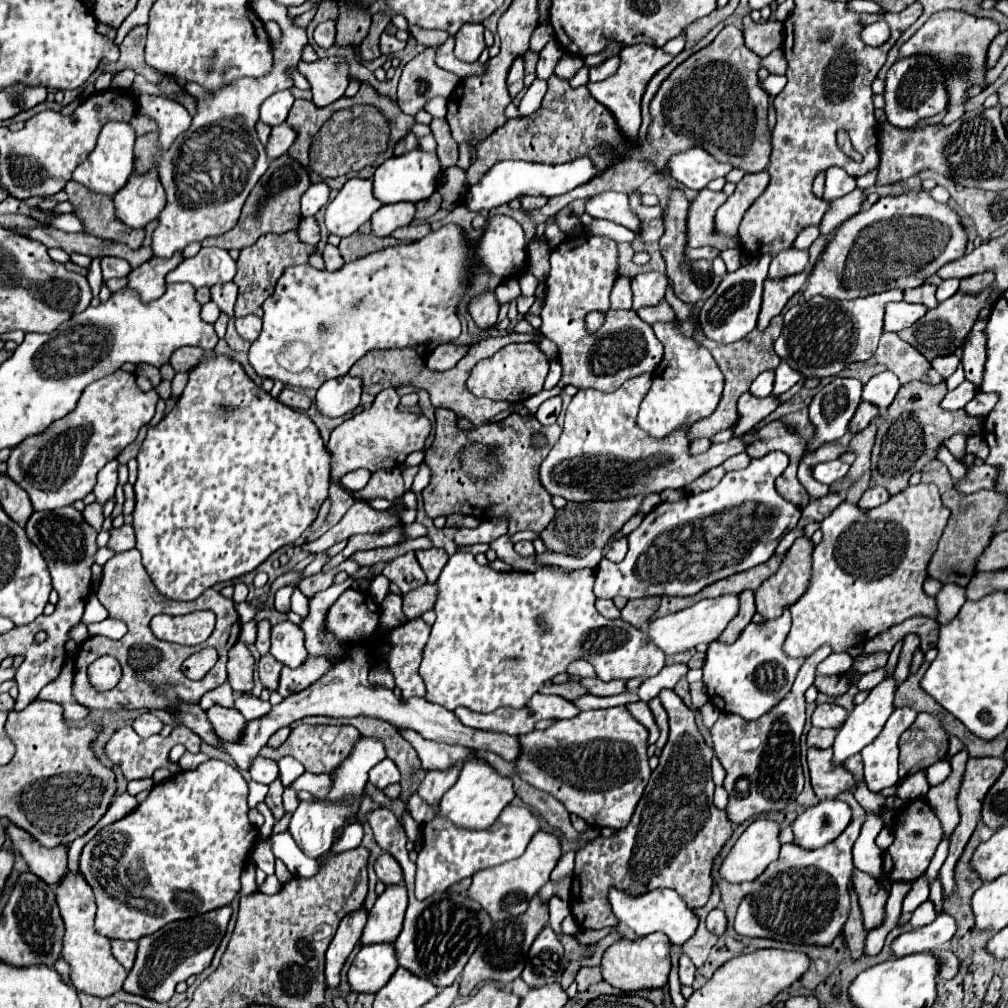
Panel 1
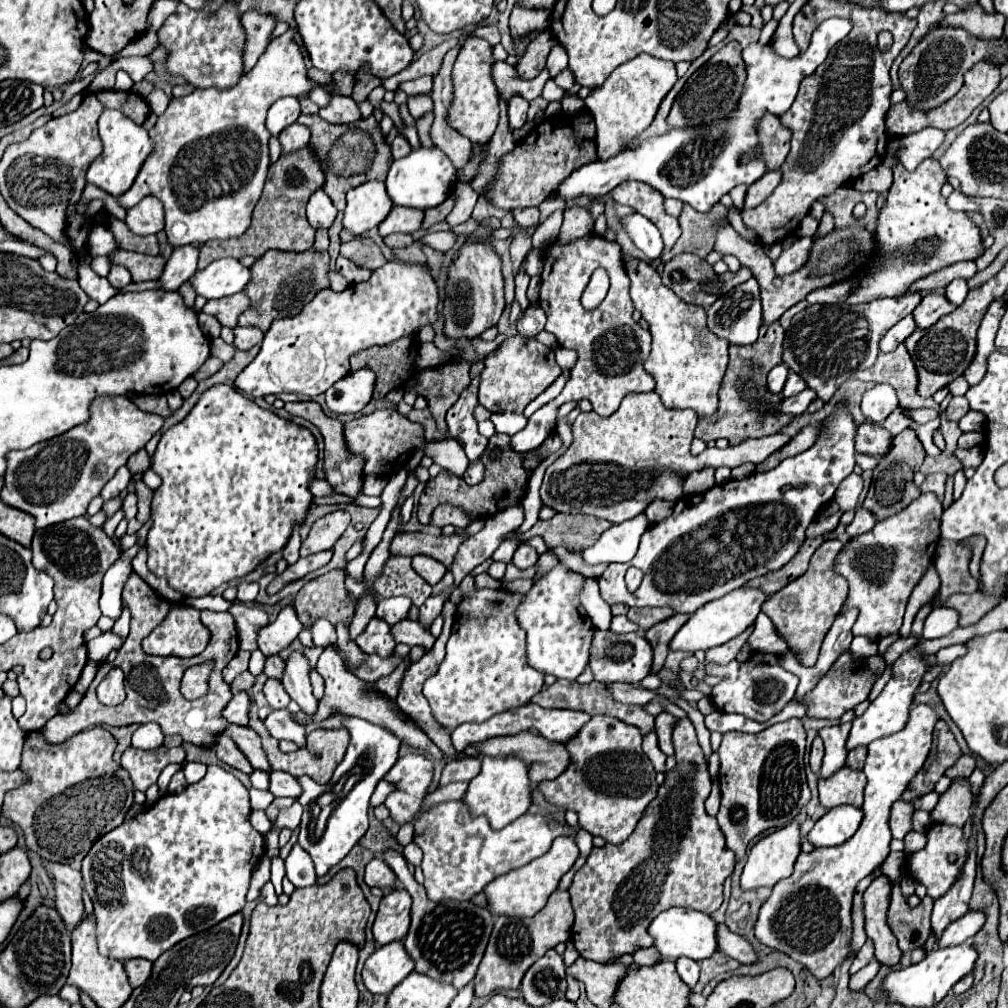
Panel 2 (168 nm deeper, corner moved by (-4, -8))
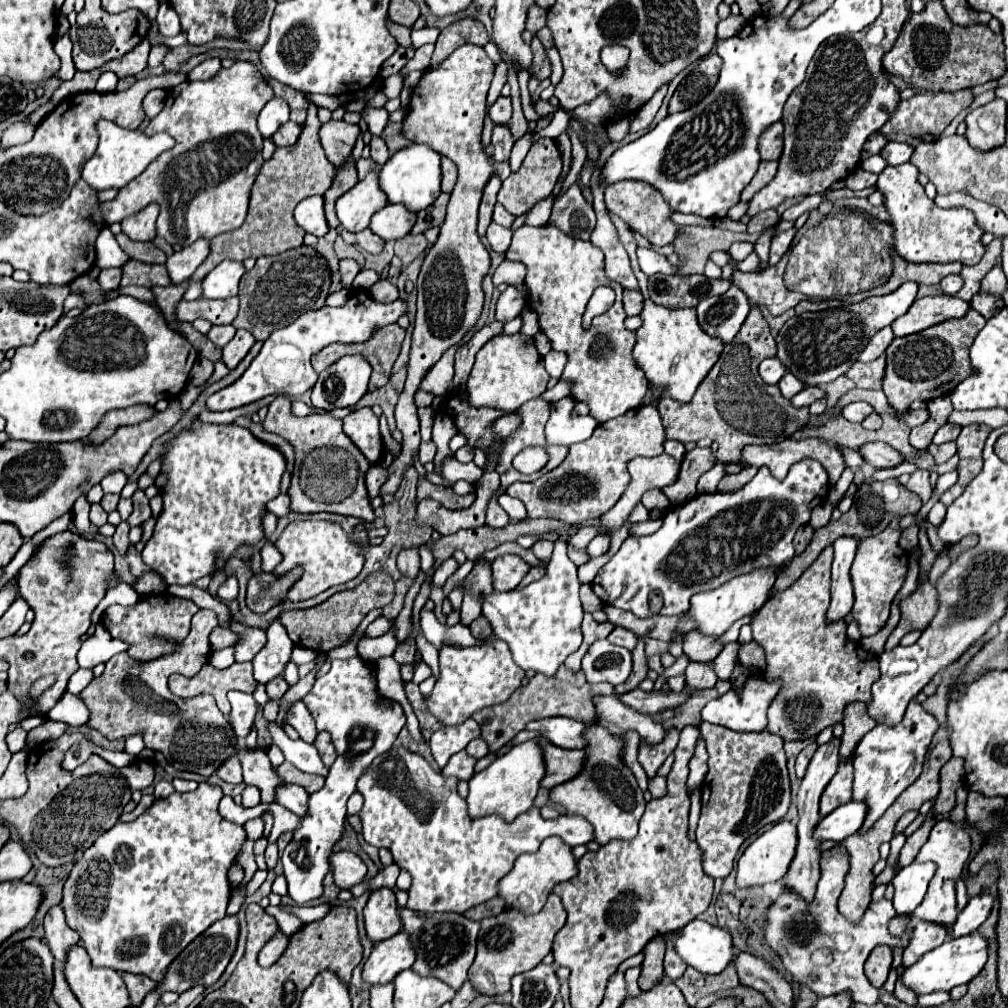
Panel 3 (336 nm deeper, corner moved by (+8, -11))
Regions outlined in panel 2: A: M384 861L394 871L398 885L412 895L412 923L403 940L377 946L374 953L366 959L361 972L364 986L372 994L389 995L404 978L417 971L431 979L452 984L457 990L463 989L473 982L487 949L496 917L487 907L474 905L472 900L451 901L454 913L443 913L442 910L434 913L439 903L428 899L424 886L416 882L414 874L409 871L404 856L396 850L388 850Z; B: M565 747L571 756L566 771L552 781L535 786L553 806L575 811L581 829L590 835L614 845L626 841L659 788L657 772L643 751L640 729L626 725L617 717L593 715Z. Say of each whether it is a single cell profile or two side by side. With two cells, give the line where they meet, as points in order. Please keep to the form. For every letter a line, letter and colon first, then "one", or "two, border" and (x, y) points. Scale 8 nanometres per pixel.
A: two, border (403, 940), (405, 951), (413, 960), (415, 970)
B: one

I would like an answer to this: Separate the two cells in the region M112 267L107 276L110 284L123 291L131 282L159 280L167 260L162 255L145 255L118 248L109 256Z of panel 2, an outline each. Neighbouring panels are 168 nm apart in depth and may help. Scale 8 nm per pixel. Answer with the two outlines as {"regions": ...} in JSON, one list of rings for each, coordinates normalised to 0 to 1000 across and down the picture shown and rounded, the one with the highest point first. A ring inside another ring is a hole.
{"regions":[[[[117,246],[108,254],[111,263],[119,263],[125,266],[131,280],[158,278],[164,267],[166,258],[161,253],[144,253],[133,249],[124,249]]],[[[111,263],[106,277],[111,284],[120,289],[131,280],[128,269],[119,263]]]]}

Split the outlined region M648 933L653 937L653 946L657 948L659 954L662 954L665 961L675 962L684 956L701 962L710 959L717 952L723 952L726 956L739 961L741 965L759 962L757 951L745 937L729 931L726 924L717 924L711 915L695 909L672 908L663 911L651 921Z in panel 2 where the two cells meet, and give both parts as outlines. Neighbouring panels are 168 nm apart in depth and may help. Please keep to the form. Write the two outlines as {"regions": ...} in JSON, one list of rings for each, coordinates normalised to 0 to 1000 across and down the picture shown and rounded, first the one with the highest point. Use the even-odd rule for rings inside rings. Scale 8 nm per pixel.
{"regions":[[[[667,901],[653,907],[643,922],[648,930],[648,938],[660,953],[670,954],[674,949],[682,949],[690,954],[704,951],[713,944],[711,936],[711,916],[700,906],[689,902]]],[[[711,917],[711,936],[713,944],[733,953],[735,957],[746,957],[753,954],[748,938],[739,930],[723,924],[720,917]]]]}

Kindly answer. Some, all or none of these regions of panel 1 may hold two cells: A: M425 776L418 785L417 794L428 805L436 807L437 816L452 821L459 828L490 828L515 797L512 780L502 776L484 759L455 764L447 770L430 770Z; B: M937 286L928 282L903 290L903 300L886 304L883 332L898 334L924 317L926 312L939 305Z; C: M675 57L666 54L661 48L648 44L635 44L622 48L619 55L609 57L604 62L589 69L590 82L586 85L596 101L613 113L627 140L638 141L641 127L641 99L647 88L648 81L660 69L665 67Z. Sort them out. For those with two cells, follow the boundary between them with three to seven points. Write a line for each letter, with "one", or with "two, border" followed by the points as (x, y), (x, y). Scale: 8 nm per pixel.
A: two, border (463, 764), (457, 779), (443, 793), (436, 806)
B: two, border (902, 300), (910, 303), (921, 303), (928, 310)
C: two, border (619, 55), (619, 65), (612, 74), (601, 81), (590, 82)

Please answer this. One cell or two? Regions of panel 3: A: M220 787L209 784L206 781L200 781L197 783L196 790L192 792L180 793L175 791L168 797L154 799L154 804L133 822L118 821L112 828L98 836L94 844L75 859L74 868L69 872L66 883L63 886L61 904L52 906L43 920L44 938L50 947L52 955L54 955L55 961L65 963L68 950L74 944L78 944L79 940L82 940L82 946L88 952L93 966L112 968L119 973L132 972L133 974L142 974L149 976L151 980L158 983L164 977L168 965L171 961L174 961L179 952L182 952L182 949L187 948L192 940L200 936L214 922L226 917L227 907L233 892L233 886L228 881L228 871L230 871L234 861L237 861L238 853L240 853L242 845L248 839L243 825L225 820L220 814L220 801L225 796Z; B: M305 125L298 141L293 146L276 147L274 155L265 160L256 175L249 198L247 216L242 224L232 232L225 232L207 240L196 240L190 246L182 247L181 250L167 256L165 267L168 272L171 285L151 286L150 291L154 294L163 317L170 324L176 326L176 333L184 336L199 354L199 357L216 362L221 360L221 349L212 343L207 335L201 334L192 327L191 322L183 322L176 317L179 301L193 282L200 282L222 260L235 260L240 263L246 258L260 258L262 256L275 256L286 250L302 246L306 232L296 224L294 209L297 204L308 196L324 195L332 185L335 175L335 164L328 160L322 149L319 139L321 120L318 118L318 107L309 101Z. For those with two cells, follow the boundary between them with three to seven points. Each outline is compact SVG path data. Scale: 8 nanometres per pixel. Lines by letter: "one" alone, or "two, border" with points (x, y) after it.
A: two, border (61, 904), (65, 920), (78, 934), (80, 939)
B: two, border (209, 240), (208, 253), (194, 271), (186, 279), (171, 284)

